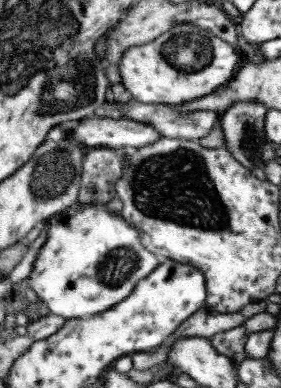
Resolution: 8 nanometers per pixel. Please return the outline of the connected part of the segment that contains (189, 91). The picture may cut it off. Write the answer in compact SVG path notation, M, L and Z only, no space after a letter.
M180 24L145 45L126 49L118 64L120 84L130 91L131 100L186 104L222 88L238 71L239 58L235 47L213 35L210 30Z

